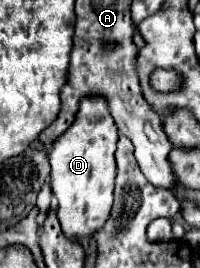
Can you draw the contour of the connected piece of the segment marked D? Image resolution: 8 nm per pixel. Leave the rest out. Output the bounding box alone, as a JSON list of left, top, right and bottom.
[49,94,117,240]

